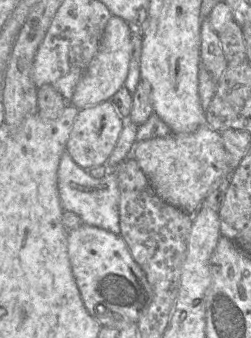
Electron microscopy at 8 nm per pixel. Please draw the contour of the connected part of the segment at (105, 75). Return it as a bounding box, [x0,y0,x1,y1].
[68,16,131,110]

